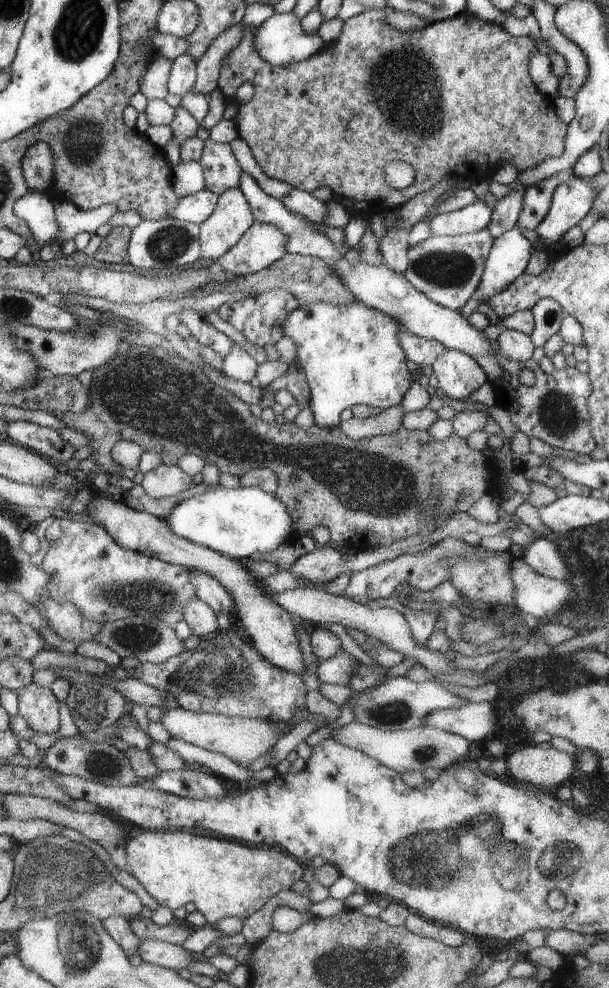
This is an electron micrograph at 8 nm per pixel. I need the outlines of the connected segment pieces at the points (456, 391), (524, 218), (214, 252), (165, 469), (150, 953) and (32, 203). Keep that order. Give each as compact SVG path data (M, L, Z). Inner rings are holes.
M455 349L441 351L430 365L446 401L465 400L486 382L479 364L471 356Z
M571 168L569 170L563 169L551 174L549 178L542 178L535 184L527 186L525 192L523 192L521 210L519 210L515 228L519 230L534 230L534 228L537 228L537 224L549 212L551 197L555 188L561 182L565 182L565 178L569 178L569 175L571 175Z
M229 188L218 195L216 207L199 225L200 257L216 261L253 224L251 208L240 188Z
M176 464L160 465L143 473L140 483L144 493L152 499L175 496L191 487L191 479Z
M140 940L137 952L143 962L174 971L187 968L193 958L180 945L172 945L158 940Z
M29 190L13 203L13 214L27 224L39 248L50 243L58 234L53 209L53 202L46 194Z

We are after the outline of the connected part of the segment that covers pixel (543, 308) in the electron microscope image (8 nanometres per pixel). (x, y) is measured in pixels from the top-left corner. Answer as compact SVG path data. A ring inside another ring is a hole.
M541 298L535 302L530 311L533 315L530 340L534 347L540 347L552 334L558 332L563 317L562 308L551 298Z

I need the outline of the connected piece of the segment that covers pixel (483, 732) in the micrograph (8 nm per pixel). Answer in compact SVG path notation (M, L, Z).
M490 702L459 704L455 708L445 708L429 712L421 726L438 728L443 732L459 735L469 742L487 738L495 730L497 718L493 714Z

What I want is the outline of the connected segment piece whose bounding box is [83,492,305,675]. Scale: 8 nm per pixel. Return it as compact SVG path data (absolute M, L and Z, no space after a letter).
M94 492L83 514L91 518L93 524L104 528L105 532L113 538L113 542L121 548L137 551L175 566L183 566L187 570L197 570L215 578L231 596L236 607L235 617L251 637L255 650L258 650L267 662L281 670L298 675L305 670L303 654L299 650L299 642L295 636L297 633L293 630L294 624L291 623L290 614L273 602L268 592L262 591L258 580L249 576L249 572L245 570L245 566L239 559L230 559L210 548L197 546L189 540L179 538L167 528L169 524L165 524L163 518L151 516L143 511L134 511L126 504L108 499L105 494Z

